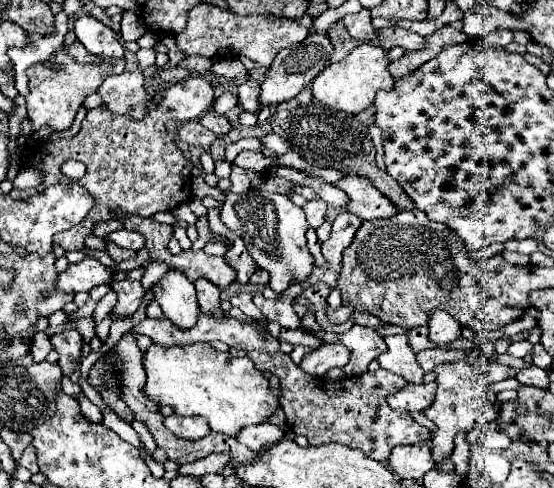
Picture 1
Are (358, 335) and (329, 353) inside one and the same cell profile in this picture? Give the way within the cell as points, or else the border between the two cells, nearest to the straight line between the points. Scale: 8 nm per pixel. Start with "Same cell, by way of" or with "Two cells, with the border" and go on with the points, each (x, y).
Two cells, with the border (323, 343), (342, 343), (347, 348), (347, 351), (349, 351), (349, 362), (343, 367)

